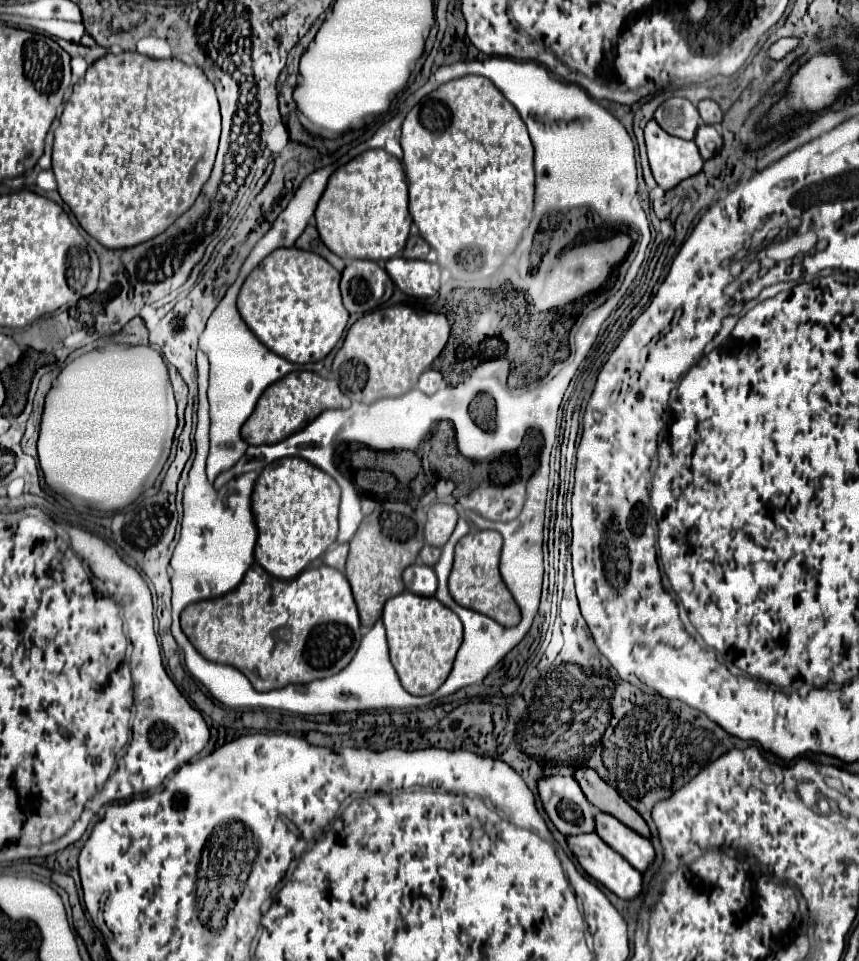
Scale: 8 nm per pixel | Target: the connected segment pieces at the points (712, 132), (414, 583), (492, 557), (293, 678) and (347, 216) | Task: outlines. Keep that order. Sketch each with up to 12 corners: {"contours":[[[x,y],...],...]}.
{"contours":[[[701,124],[695,134],[701,156],[707,160],[721,148],[721,134]],[[425,564],[407,566],[403,582],[409,592],[433,596],[435,572]],[[475,530],[455,546],[453,600],[501,626],[519,606],[499,574],[501,534]],[[331,566],[181,612],[203,658],[257,692],[333,676],[361,624]],[[367,150],[315,210],[343,260],[389,260],[413,220],[401,162]]]}

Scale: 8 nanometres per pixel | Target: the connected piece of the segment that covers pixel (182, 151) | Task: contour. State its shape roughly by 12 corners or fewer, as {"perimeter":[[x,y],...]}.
{"perimeter":[[105,54],[53,142],[105,248],[171,226],[221,134],[199,66]]}

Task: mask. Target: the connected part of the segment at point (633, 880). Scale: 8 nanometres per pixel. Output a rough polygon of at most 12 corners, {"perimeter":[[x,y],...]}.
{"perimeter":[[595,832],[565,836],[581,868],[623,900],[641,872]]}

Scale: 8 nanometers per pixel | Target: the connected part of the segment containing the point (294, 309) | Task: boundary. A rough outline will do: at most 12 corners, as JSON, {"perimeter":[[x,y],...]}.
{"perimeter":[[279,248],[243,282],[249,330],[295,364],[323,360],[349,312],[341,274]]}

